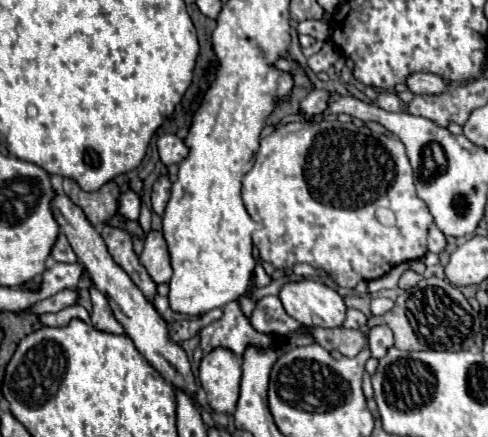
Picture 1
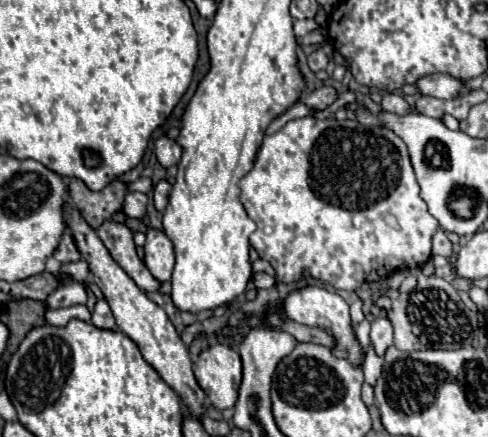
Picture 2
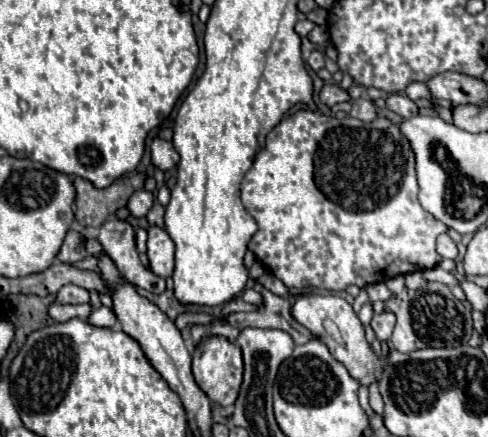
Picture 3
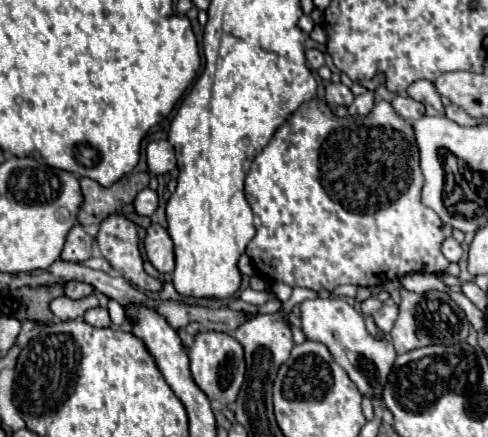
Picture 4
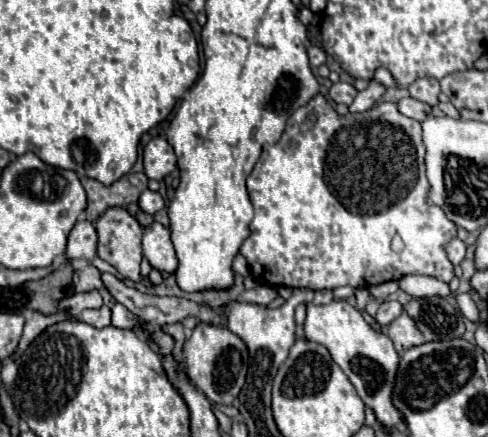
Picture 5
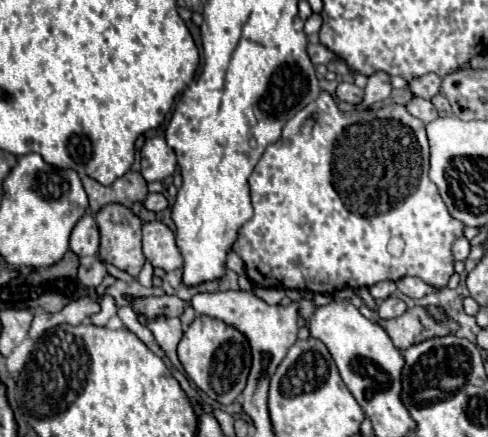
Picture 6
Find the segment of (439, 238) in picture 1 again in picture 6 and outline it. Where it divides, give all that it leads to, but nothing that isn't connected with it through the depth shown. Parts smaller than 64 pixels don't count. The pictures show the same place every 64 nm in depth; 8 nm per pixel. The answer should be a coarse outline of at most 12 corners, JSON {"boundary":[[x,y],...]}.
{"boundary":[[458,238],[452,246],[456,260],[470,254],[468,238]]}

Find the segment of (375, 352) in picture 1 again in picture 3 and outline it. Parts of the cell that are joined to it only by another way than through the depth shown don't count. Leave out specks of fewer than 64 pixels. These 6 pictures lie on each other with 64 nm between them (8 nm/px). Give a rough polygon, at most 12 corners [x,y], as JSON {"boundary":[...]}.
{"boundary":[[390,310],[372,318],[378,340],[388,340],[396,322]]}

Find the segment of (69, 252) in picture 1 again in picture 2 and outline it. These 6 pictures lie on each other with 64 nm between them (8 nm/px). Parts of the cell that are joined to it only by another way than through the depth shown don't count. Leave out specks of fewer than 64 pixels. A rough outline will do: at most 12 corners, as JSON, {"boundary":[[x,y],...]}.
{"boundary":[[64,232],[54,258],[62,264],[78,262],[82,254],[70,232]]}

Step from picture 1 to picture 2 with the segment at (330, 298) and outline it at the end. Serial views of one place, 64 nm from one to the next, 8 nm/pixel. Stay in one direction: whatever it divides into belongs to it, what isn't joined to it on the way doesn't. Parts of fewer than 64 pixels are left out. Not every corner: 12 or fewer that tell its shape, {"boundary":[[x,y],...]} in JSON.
{"boundary":[[306,286],[286,296],[286,316],[326,330],[336,358],[364,364],[348,304]]}

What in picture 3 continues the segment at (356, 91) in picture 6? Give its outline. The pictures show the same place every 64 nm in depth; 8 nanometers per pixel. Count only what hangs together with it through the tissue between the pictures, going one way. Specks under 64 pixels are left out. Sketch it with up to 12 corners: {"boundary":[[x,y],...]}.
{"boundary":[[326,84],[320,98],[326,106],[350,102],[344,88]]}

